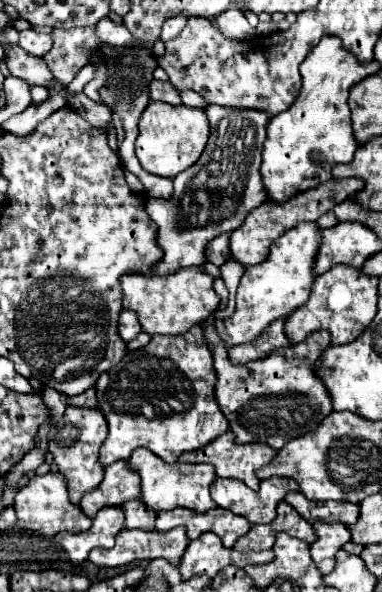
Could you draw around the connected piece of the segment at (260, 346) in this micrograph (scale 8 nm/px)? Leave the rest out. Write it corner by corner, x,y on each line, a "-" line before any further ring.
279,318
277,322
269,324
269,326
265,328
265,332
261,334
261,338
257,338
255,342
229,348
229,360
231,360
233,364
247,364
247,362
251,362
251,360
261,360
261,358
265,358
265,356
271,354
275,348
291,346
291,342
289,342
287,336
285,336
283,324
285,324
285,320

